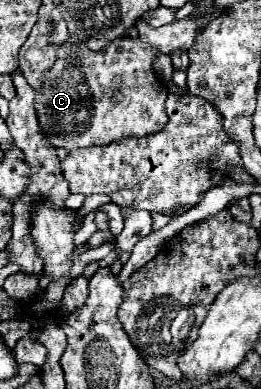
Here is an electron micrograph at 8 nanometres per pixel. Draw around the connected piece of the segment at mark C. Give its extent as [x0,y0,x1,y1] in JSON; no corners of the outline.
[34,18,196,148]

